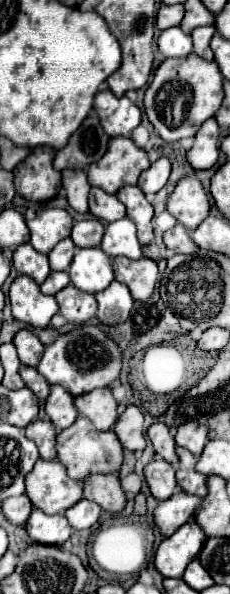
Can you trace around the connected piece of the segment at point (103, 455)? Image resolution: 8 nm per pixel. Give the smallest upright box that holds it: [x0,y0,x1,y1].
[57,415,123,481]

